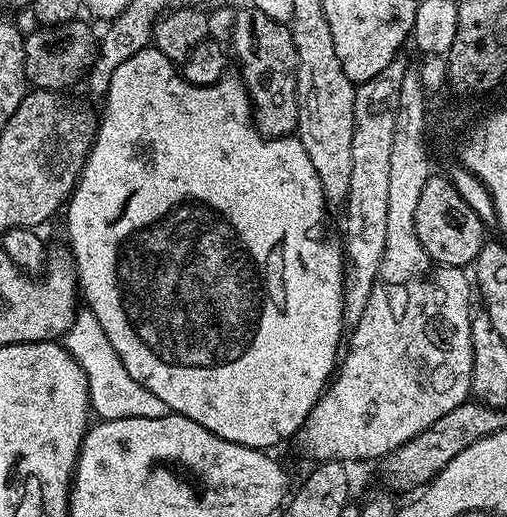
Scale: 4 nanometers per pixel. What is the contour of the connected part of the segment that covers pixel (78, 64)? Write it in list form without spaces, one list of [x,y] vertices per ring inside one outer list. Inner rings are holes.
[[[83,18],[70,20],[68,24],[58,27],[39,26],[36,29],[36,32],[28,31],[23,38],[28,85],[36,89],[64,90],[91,67],[97,53],[97,36],[91,33]]]

